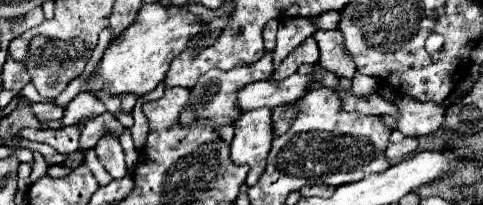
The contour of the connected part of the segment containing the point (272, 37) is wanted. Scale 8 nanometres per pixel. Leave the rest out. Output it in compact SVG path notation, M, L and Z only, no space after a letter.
M270 20L264 26L264 46L266 46L266 50L274 50L274 46L276 46L276 28L278 28L278 20Z

